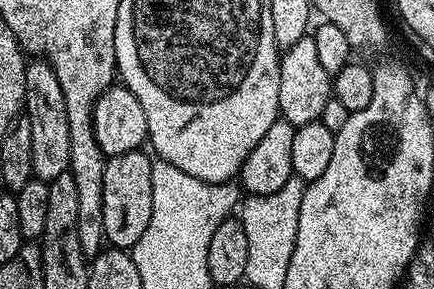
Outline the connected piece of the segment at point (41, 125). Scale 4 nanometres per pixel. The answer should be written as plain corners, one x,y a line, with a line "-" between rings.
33,59
26,64
23,113
31,123
33,176
41,181
54,181
69,168
71,131
67,131
67,103
63,103
63,87
59,87
59,79
55,79
55,71
46,61

